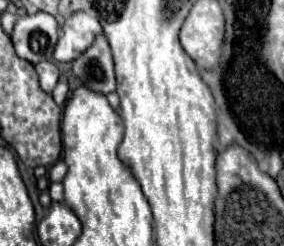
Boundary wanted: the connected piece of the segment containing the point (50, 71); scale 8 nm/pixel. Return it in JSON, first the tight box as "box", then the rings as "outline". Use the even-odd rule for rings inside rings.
{"box":[34,61,58,93],"outline":[[[42,61],[42,63],[36,63],[34,69],[36,69],[36,73],[38,73],[42,91],[52,93],[54,85],[58,83],[58,67],[56,67],[54,63],[50,63],[50,61]]]}

